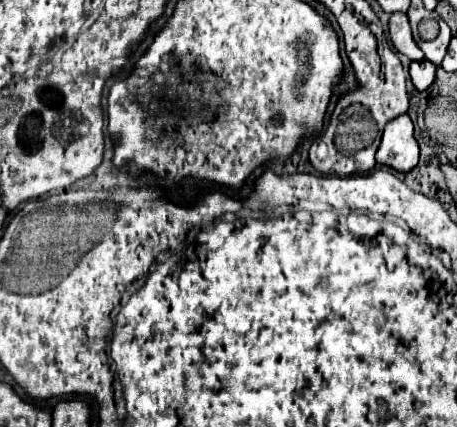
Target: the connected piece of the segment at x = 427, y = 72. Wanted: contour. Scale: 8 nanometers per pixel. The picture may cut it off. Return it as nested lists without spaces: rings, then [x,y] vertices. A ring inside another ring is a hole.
[[[413,61],[411,65],[409,65],[409,75],[411,75],[411,81],[413,81],[413,85],[419,89],[419,91],[423,91],[423,89],[427,89],[431,83],[433,83],[433,79],[435,79],[435,65],[431,65],[431,61]]]

